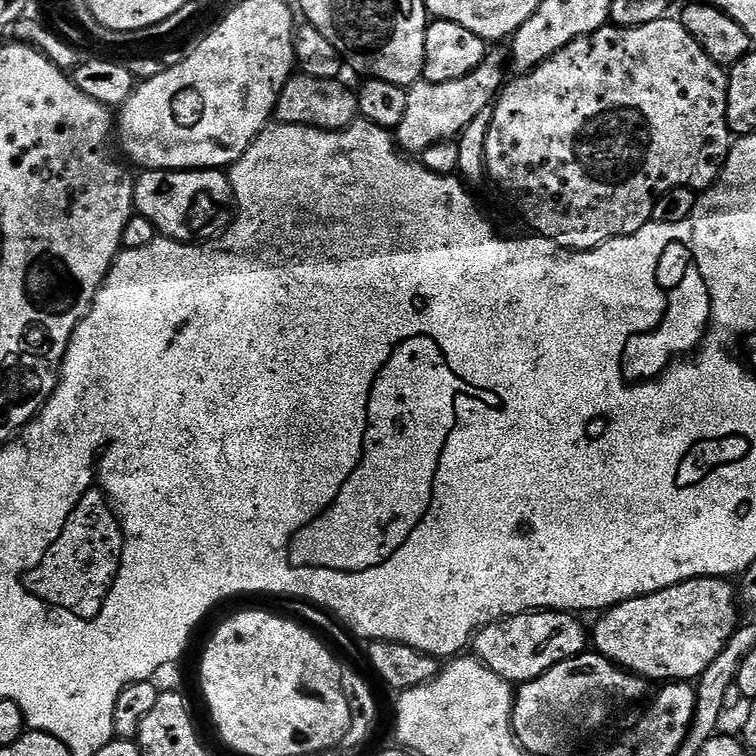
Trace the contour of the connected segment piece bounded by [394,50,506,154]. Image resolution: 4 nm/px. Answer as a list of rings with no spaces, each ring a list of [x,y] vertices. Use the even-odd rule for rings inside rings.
[[[496,50],[489,51],[488,57],[466,78],[454,78],[454,82],[432,84],[421,78],[408,89],[406,118],[394,130],[394,139],[399,151],[404,154],[422,154],[444,140],[456,140],[478,114],[489,111],[495,105],[505,83],[506,56]],[[416,152],[416,153],[412,153]]]

